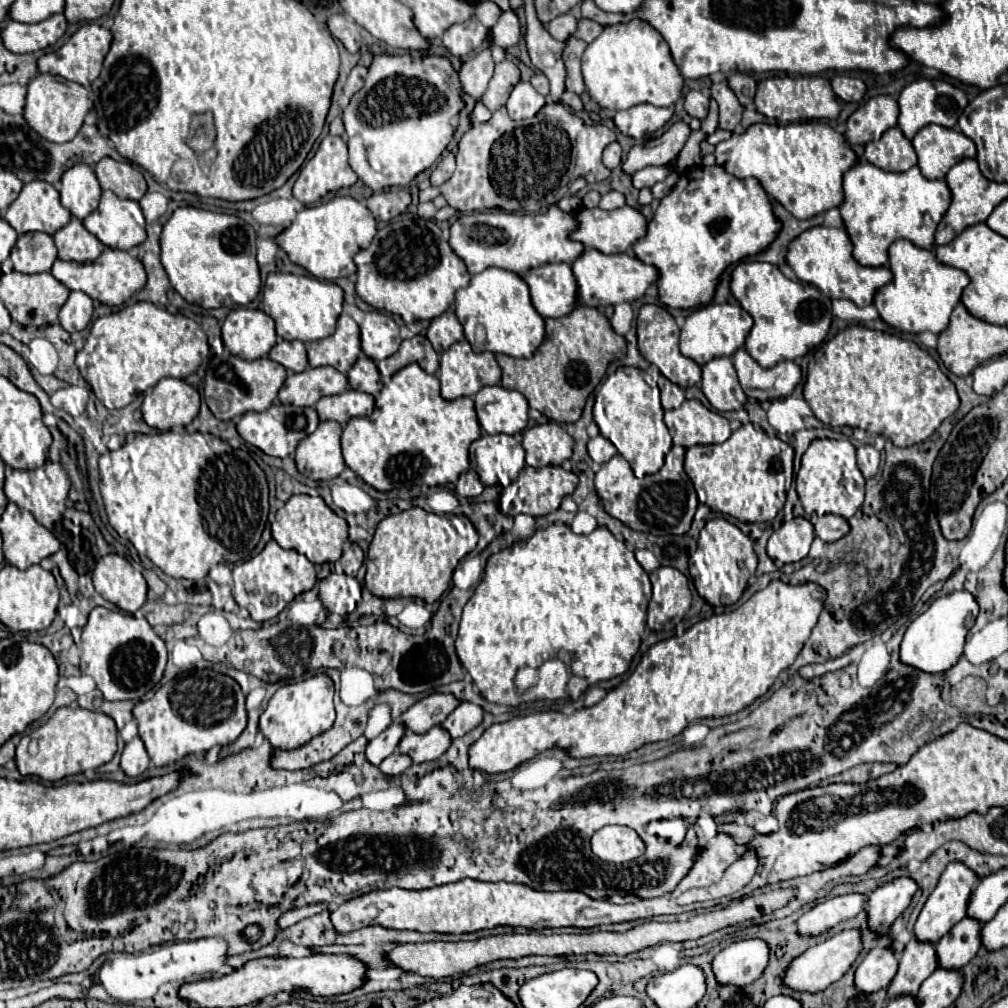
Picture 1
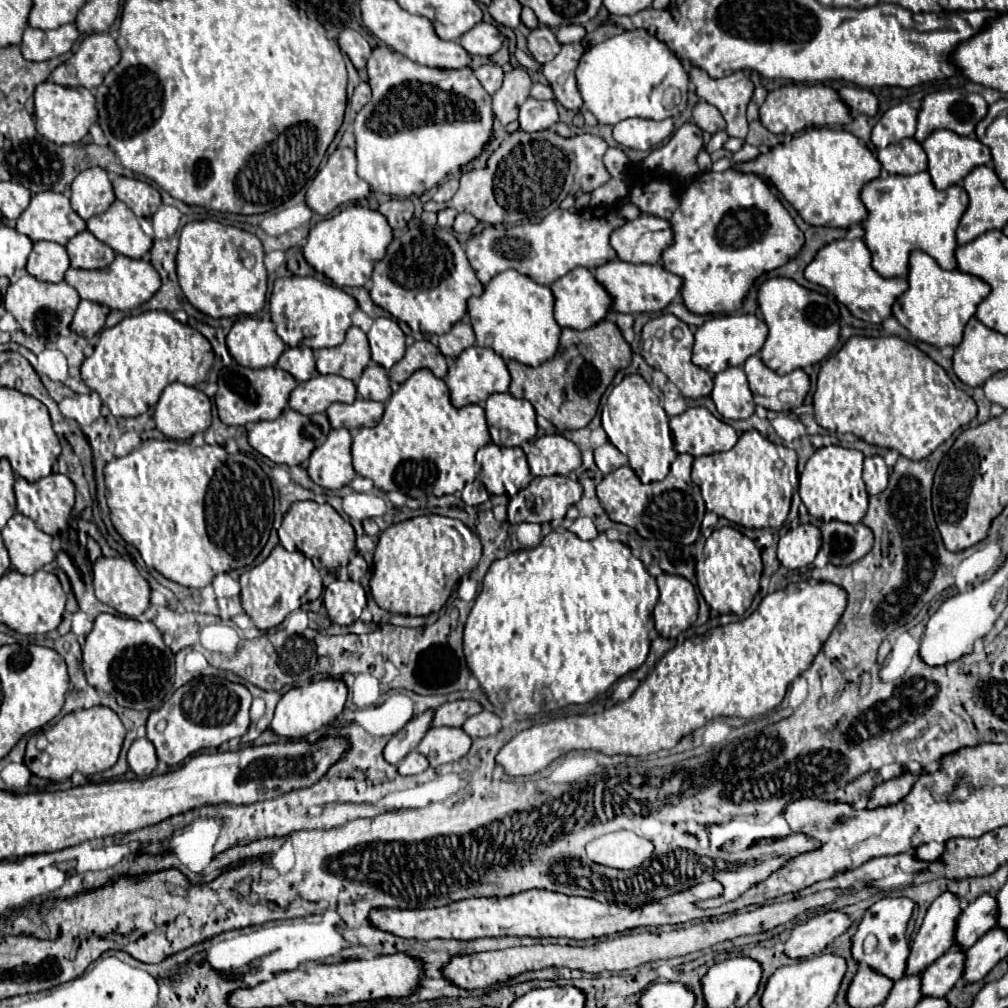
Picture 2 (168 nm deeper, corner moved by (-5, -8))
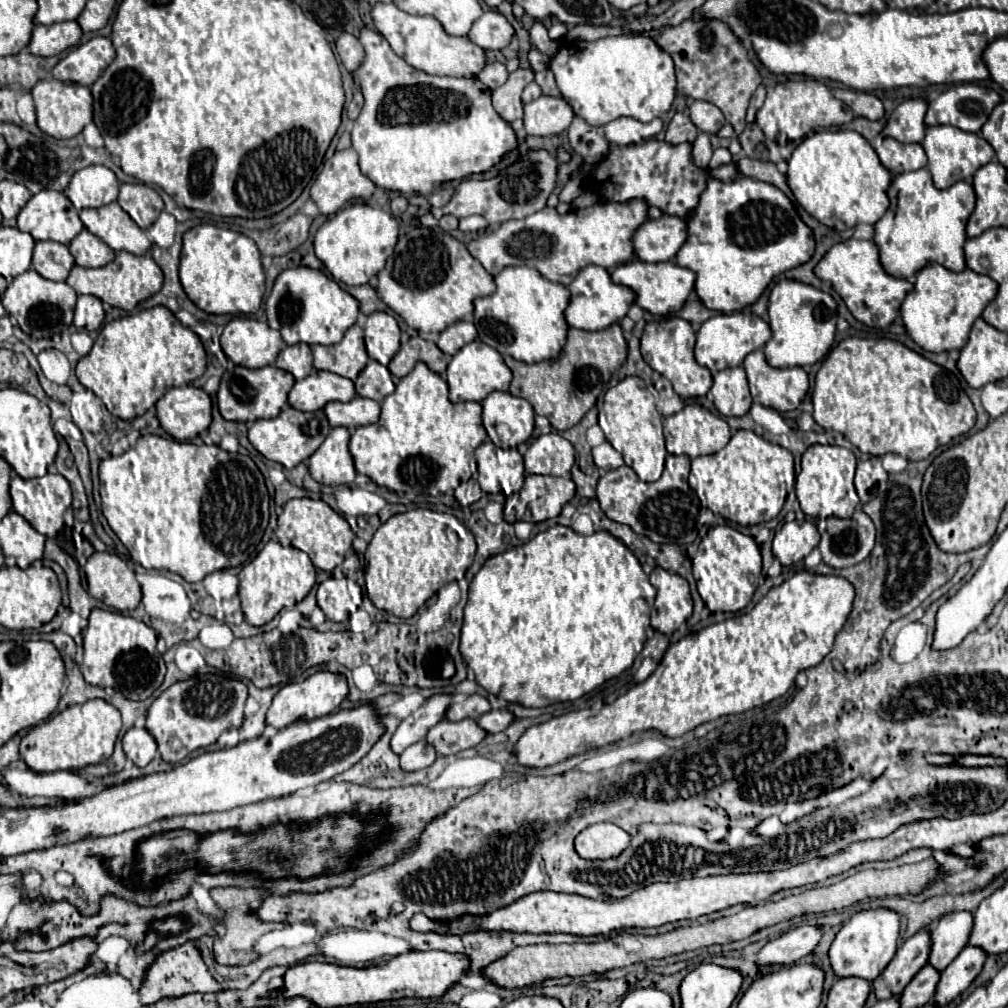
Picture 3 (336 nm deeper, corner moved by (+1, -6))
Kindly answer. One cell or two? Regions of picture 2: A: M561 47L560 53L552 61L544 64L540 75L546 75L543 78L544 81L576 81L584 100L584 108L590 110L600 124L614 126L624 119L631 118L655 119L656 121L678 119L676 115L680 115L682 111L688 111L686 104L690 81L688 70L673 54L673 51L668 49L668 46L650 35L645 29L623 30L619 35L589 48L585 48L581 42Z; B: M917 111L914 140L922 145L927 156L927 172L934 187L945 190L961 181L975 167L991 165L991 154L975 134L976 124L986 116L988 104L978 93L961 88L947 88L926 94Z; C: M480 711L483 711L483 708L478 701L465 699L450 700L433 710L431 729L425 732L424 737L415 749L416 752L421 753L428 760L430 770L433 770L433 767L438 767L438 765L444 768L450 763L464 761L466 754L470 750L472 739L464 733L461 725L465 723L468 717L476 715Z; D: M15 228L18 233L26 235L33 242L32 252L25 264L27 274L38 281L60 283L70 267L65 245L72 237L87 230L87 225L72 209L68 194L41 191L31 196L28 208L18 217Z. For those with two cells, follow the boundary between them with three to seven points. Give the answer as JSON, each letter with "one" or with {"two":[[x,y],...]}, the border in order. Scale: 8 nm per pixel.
{"A":{"two":[[586,48],[575,68],[576,80]]},"B":{"two":[[973,135],[961,135],[953,130],[940,128],[934,130],[920,143]]},"C":{"two":[[460,727],[442,725],[431,728]]},"D":{"two":[[33,242],[43,239],[51,240],[64,246]]}}

